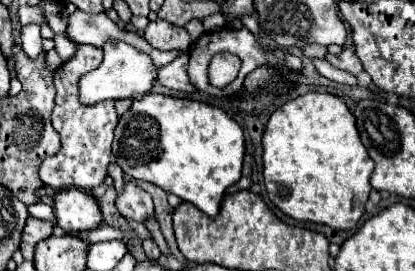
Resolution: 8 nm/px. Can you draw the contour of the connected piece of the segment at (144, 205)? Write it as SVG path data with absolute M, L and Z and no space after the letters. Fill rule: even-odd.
M125 182L123 190L115 198L115 206L127 220L143 222L145 218L153 216L153 200L151 196L139 188L135 182Z

